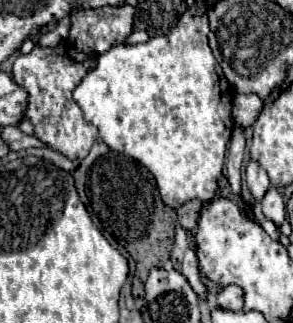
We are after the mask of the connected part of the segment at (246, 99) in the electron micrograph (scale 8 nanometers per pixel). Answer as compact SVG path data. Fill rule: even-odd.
M235 93L235 97L233 97L233 121L235 121L235 125L241 125L241 127L253 125L257 121L261 109L263 109L263 101L257 95Z

